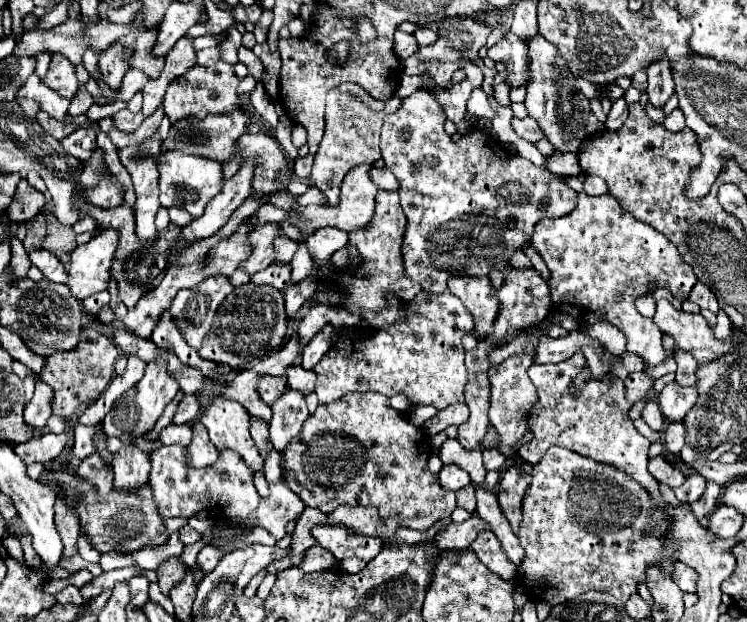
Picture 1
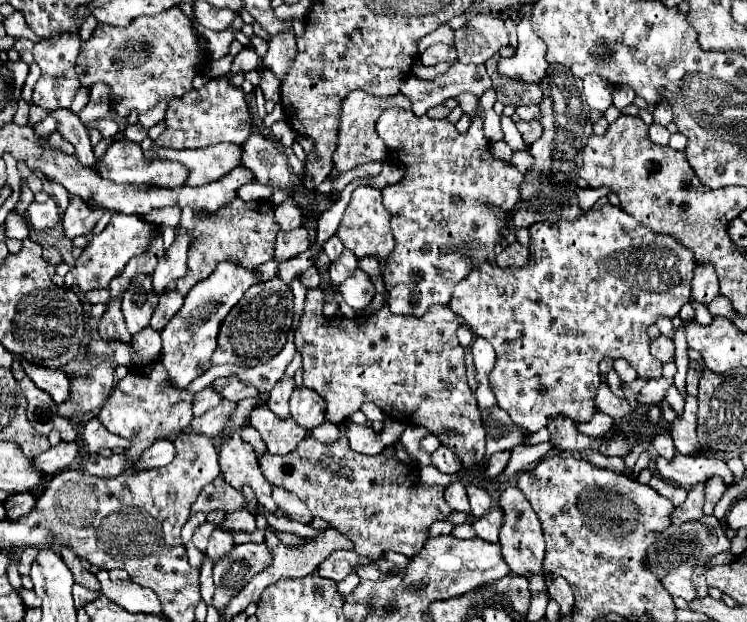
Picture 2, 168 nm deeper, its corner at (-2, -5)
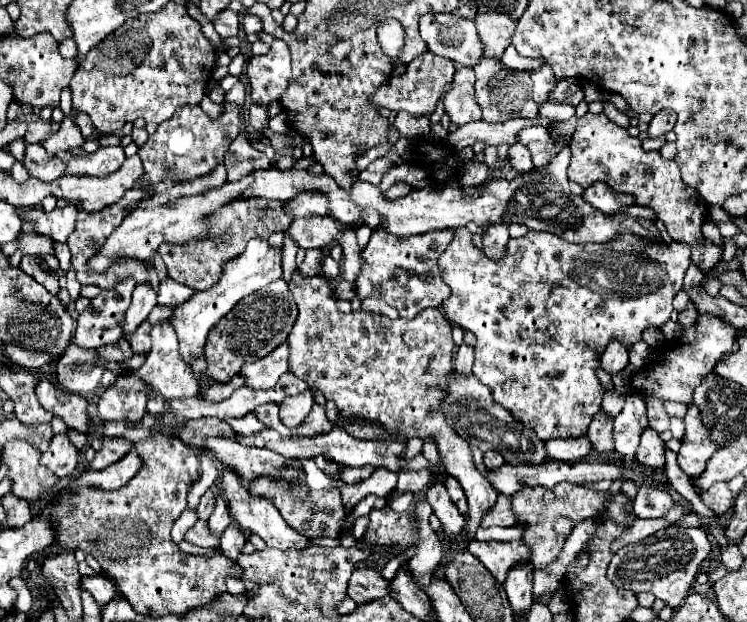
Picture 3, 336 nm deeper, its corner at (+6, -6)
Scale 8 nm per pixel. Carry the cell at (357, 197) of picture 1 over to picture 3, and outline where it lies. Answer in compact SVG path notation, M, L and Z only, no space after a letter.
M242 132L240 136L236 136L234 144L230 144L224 166L227 170L227 182L235 182L254 170L269 169L272 164L260 150L252 146L250 138Z

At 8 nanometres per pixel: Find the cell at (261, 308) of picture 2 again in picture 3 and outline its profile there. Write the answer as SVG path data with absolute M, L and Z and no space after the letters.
M280 278L270 282L266 288L246 296L238 302L208 334L206 344L206 364L208 376L214 380L230 380L246 362L256 362L268 356L274 348L286 342L290 328L294 324L294 316L298 310L294 308L294 298L290 296L288 284Z

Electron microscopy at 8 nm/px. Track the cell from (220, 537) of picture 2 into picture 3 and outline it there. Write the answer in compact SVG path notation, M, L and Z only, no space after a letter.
M218 496L216 498L216 508L214 508L214 512L208 520L210 534L212 536L222 536L222 532L226 530L228 524L230 524L230 512L228 512L228 506L226 506L226 498Z

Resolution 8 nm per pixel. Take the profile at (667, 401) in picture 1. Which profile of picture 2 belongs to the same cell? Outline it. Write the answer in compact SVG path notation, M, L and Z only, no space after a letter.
M686 395L686 407L682 419L676 419L670 429L672 429L672 439L676 449L682 455L696 455L698 451L698 437L696 437L696 421L698 421L698 403L696 397Z

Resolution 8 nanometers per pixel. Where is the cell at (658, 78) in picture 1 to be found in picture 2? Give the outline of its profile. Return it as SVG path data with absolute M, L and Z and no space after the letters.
M666 101L658 103L658 105L656 105L656 111L654 111L654 123L666 127L670 121L672 121L672 111L670 111L668 103L666 103Z

